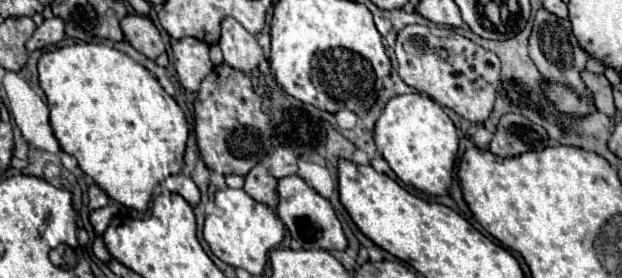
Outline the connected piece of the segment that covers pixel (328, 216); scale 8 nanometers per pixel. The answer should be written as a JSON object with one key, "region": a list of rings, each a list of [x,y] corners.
{"region":[[[298,175],[280,179],[278,187],[276,187],[276,195],[278,195],[278,205],[276,205],[278,219],[288,227],[292,239],[298,241],[304,249],[326,249],[326,251],[338,249],[338,251],[344,251],[348,247],[342,225],[336,219],[330,201],[324,199],[322,195],[318,195],[314,189],[310,189]]]}

